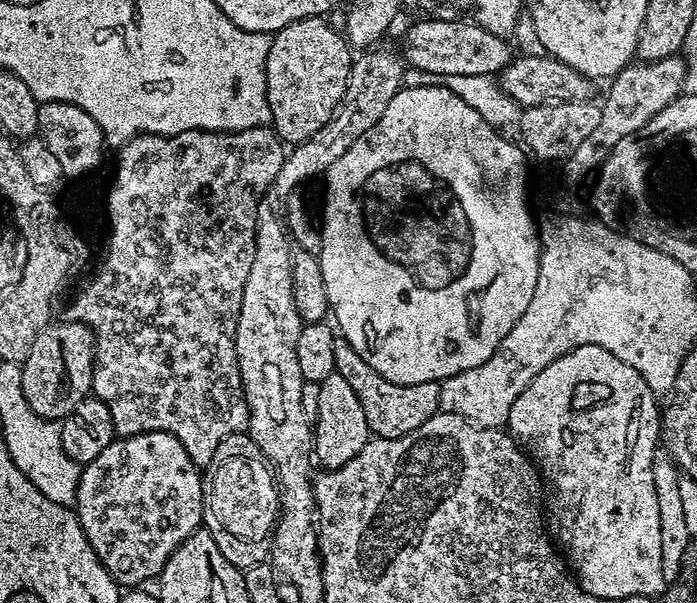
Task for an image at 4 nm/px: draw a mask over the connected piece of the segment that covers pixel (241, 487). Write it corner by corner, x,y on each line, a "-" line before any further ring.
247,431
230,434
227,436
227,438
225,438
225,440
223,440
222,443
220,443
218,450
216,451
214,469
215,468
216,473
214,473
212,476
212,488
210,484
210,512
213,512
213,514
216,515
218,519
220,519
221,526
224,527
225,530
228,531
234,539
245,540
245,542
248,544
256,544
259,542
259,540
267,541
269,537
271,537
278,519
278,513
280,510
280,494
278,491
277,481
274,479
273,469
266,463
264,455
262,454
262,450
255,442
253,442
252,437
248,435

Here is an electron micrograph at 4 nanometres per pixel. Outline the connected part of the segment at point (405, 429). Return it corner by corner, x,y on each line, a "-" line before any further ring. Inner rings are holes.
337,338
334,342
335,372
358,394
358,402
362,402
362,414
366,414
369,433
386,438
398,438
402,434
410,434
410,430
418,430
422,422
436,415
440,399
440,387
435,380
427,380
421,384
395,384
382,374
374,371
367,362
350,346
346,338

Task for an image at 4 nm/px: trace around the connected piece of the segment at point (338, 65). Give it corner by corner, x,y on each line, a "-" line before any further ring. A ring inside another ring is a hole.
306,16
288,24
271,39
266,108
272,111
271,123
285,141
307,141
332,121
348,94
353,61
354,52
347,39
320,16

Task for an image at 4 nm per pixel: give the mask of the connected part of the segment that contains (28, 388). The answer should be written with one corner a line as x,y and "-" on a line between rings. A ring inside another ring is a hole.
75,322
53,323
45,327
34,342
30,354
20,365
22,394
30,402
30,410
44,420
63,421
92,391
92,333
-
53,327
53,328
52,328

